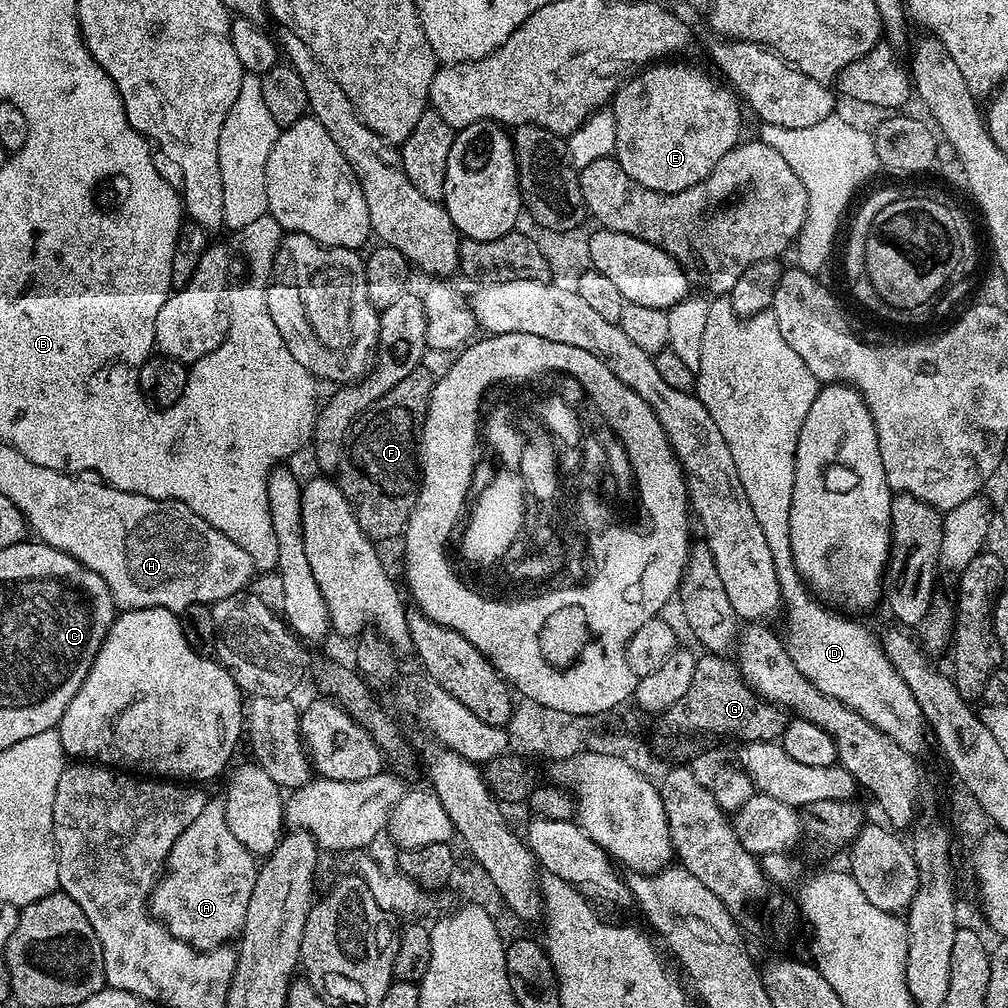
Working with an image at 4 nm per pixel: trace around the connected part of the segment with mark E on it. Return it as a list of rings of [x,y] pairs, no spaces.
[[[657,62],[636,73],[632,79],[627,80],[621,88],[616,92],[610,101],[610,111],[612,117],[616,120],[616,151],[614,159],[622,166],[622,170],[626,170],[626,174],[630,174],[630,178],[634,178],[634,182],[638,182],[642,186],[646,186],[655,192],[681,192],[682,190],[690,190],[690,186],[694,186],[698,182],[702,182],[714,170],[714,166],[718,166],[718,162],[722,162],[722,158],[726,158],[726,154],[730,154],[730,150],[741,143],[740,136],[740,108],[741,101],[738,99],[737,93],[731,87],[723,86],[716,80],[711,80],[704,72],[699,72],[696,68],[691,68],[688,64],[676,64],[680,62]]]

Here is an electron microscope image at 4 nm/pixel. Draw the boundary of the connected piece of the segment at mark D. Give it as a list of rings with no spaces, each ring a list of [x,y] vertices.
[[[716,298],[710,303],[706,330],[703,331],[701,366],[695,373],[694,394],[717,423],[722,438],[728,440],[730,454],[734,454],[734,466],[738,466],[738,478],[742,478],[746,498],[750,498],[750,506],[754,506],[754,518],[758,518],[758,526],[762,526],[762,535],[766,538],[770,559],[774,562],[774,574],[778,574],[782,608],[785,613],[788,611],[786,643],[788,651],[792,653],[792,661],[798,670],[802,670],[802,674],[806,674],[806,678],[810,678],[810,682],[814,682],[814,686],[818,686],[818,690],[822,690],[822,694],[838,698],[838,702],[862,714],[870,726],[878,726],[882,734],[894,738],[894,742],[898,742],[898,746],[907,752],[920,754],[924,748],[926,721],[920,704],[914,694],[910,694],[910,686],[906,686],[884,653],[883,643],[877,637],[875,640],[862,625],[835,616],[840,614],[829,610],[809,591],[794,566],[794,556],[790,550],[790,502],[794,498],[798,434],[801,433],[806,414],[810,414],[810,406],[814,406],[818,391],[814,374],[806,370],[806,362],[802,361],[801,355],[782,337],[775,312],[760,312],[744,319],[734,314],[731,299],[728,298]]]

